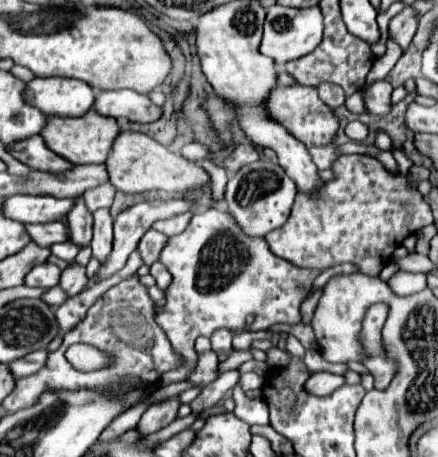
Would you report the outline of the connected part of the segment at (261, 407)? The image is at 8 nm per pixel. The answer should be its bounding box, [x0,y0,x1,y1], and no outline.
[234,387,268,425]

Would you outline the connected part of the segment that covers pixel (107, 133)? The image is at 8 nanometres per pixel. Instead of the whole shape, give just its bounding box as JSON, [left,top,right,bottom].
[42,109,120,165]

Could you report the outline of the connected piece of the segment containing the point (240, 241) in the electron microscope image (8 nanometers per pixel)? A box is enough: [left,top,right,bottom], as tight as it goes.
[154,207,318,385]

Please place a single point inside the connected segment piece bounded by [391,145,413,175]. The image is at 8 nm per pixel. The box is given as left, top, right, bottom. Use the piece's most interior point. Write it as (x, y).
(404, 163)

